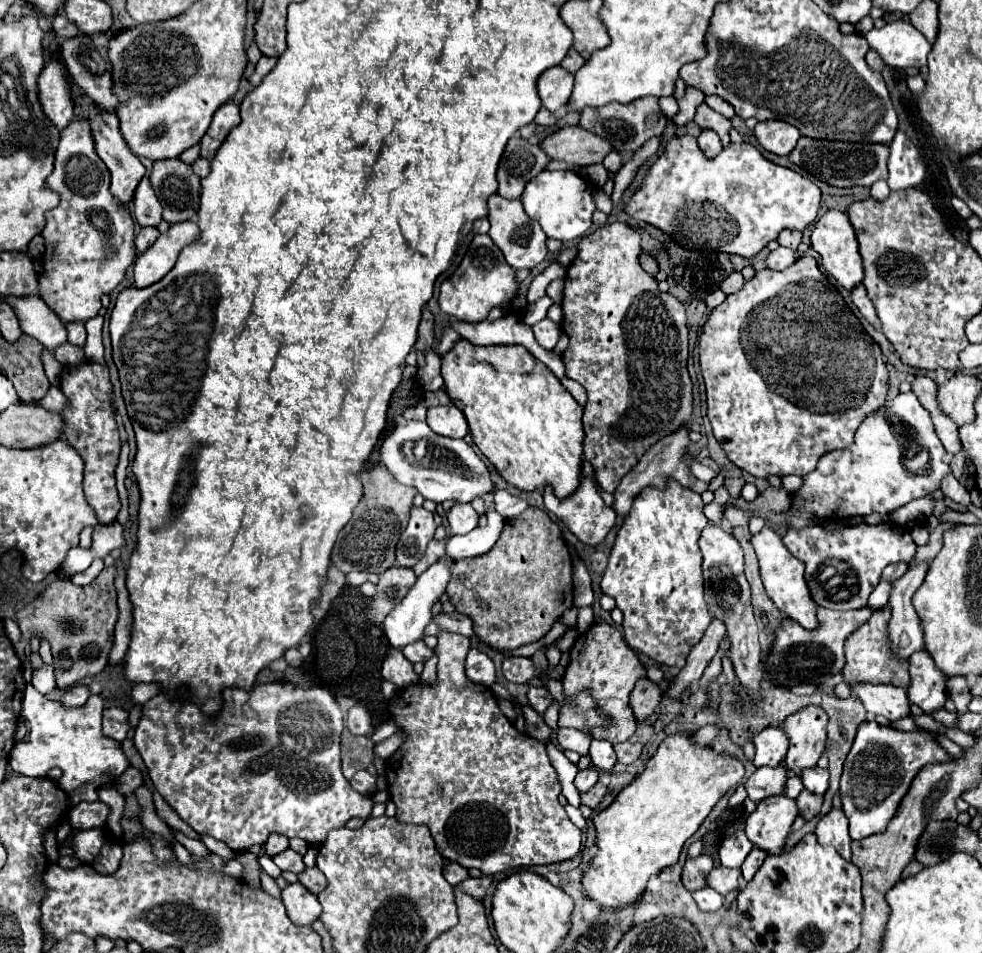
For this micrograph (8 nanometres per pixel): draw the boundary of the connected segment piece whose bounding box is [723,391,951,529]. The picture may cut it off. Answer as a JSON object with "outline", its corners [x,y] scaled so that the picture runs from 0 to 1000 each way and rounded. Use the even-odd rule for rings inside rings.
{"outline":[[[930,410],[915,412],[911,419],[901,421],[901,427],[885,433],[877,442],[875,450],[871,452],[871,461],[865,469],[836,477],[830,494],[822,496],[818,501],[818,509],[805,519],[805,532],[801,536],[759,536],[748,530],[740,530],[736,534],[736,545],[742,547],[744,555],[761,551],[765,542],[775,542],[787,551],[820,555],[840,545],[863,545],[875,540],[881,542],[889,536],[903,540],[924,530],[926,526],[942,522],[958,511],[958,503],[968,496],[962,477],[964,473],[952,456],[948,438],[936,423],[934,414]],[[924,463],[934,465],[936,469],[942,469],[946,473],[948,494],[944,501],[924,496],[920,469]]]}

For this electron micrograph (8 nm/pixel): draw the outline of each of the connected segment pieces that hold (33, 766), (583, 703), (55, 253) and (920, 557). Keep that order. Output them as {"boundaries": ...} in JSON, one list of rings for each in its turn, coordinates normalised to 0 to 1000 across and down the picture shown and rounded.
{"boundaries":[[[[27,719],[21,740],[21,754],[30,759],[30,780],[23,778],[11,786],[11,807],[27,815],[46,815],[50,807],[60,805],[64,809],[62,828],[68,832],[89,820],[101,817],[105,809],[113,809],[113,820],[117,820],[131,805],[131,799],[123,788],[123,782],[103,769],[103,748],[105,733],[101,729],[93,729],[80,744],[66,744],[60,736],[52,736],[34,719]]],[[[600,725],[590,727],[586,731],[586,740],[575,738],[569,746],[569,763],[586,763],[592,765],[594,769],[600,769],[602,761],[618,761],[618,754],[614,754],[608,744],[606,744],[606,736],[602,736]]],[[[74,123],[62,137],[56,158],[56,179],[48,186],[48,196],[62,207],[62,213],[48,221],[44,284],[40,286],[40,312],[64,337],[89,337],[103,324],[103,312],[113,307],[127,291],[129,280],[140,270],[133,249],[131,217],[111,200],[111,179],[99,165],[91,129]]],[[[962,547],[962,549],[958,549],[956,553],[952,553],[952,555],[948,557],[946,570],[940,572],[940,574],[934,574],[934,582],[932,582],[930,591],[928,591],[928,595],[930,595],[932,591],[938,591],[938,589],[948,591],[948,587],[950,587],[950,584],[958,578],[958,574],[960,574],[960,559],[966,557],[966,555],[973,553],[973,551],[975,551],[973,547]]]]}

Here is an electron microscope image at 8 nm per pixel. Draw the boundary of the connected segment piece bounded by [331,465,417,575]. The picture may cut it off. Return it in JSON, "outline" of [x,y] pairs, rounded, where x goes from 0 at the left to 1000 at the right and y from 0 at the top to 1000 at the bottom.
{"outline":[[[384,488],[378,494],[370,494],[366,503],[370,507],[370,524],[362,532],[357,547],[345,559],[337,589],[349,601],[362,597],[386,603],[402,593],[402,572],[410,555],[414,553],[416,534],[421,530],[421,522],[425,519],[425,515],[423,511],[404,507],[404,503],[394,494],[392,488]]]}

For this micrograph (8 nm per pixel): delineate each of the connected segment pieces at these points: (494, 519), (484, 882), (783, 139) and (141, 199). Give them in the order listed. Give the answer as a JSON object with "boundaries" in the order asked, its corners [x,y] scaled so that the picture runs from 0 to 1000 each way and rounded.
{"boundaries":[[[[504,534],[496,536],[496,545],[498,547],[496,547],[494,553],[484,553],[480,559],[457,563],[455,580],[461,587],[486,584],[486,582],[496,580],[506,570],[510,555],[512,555],[512,549],[514,549],[514,545]]],[[[492,918],[492,920],[478,920],[478,922],[469,924],[467,931],[469,931],[474,937],[478,937],[480,941],[484,941],[484,943],[492,943],[494,937],[496,937],[496,933],[500,931],[500,927],[502,927],[502,922]]],[[[775,127],[769,131],[767,142],[773,152],[787,163],[803,163],[816,144],[816,140],[799,127]]],[[[146,186],[137,198],[135,207],[135,226],[144,238],[160,238],[164,228],[164,213],[160,211],[152,186]]]]}

